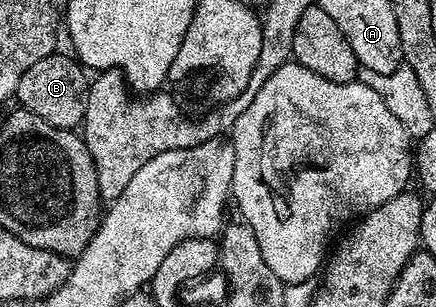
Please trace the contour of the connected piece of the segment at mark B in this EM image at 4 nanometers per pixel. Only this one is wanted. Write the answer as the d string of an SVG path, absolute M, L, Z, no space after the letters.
M55 52L44 56L44 60L36 60L36 64L32 64L32 68L28 68L24 76L20 76L16 102L21 109L40 116L40 120L56 128L74 130L81 127L84 120L91 79L81 62L75 60L69 53L68 55L62 53Z

